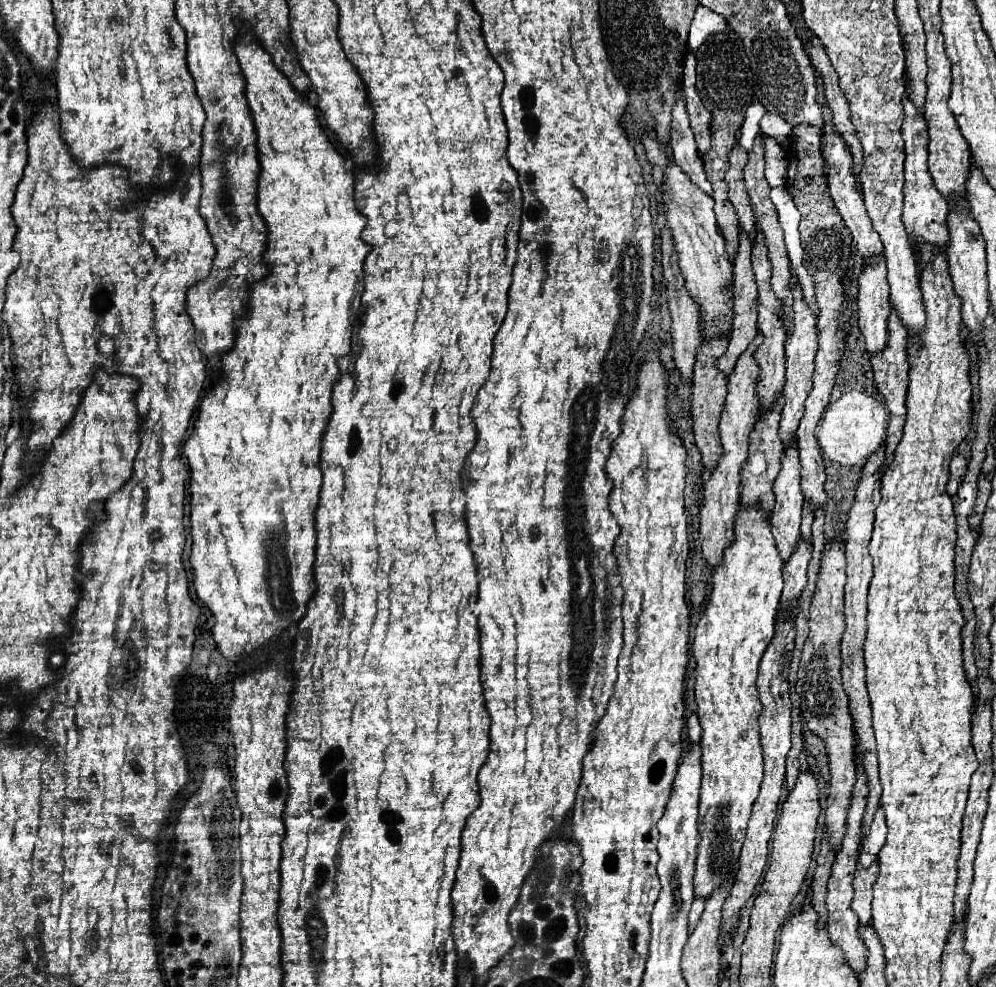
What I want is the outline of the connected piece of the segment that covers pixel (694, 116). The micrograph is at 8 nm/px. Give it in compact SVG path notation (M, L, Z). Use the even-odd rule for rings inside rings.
M687 53L685 67L683 67L683 95L687 105L687 115L691 119L691 129L695 133L697 151L703 157L711 147L711 113L701 103L701 97L695 87L695 55Z

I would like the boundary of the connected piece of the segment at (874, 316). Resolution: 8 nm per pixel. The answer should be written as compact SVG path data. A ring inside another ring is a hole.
M877 257L867 263L859 275L859 295L857 295L857 315L859 331L865 337L869 357L885 351L889 343L889 285L885 277L885 259Z

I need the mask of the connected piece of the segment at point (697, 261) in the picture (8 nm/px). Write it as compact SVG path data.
M643 137L643 145L647 149L647 159L651 165L659 165L663 169L663 203L667 207L667 225L673 231L675 249L679 253L679 265L687 281L687 289L691 297L701 305L703 315L703 335L721 335L731 331L733 321L733 293L731 279L733 267L725 253L725 239L717 227L713 213L713 199L705 195L699 187L695 187L689 177L677 167L671 159L667 159L665 151L659 149L655 137Z

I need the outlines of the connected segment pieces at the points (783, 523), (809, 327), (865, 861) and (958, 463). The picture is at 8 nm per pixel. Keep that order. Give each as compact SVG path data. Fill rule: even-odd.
M795 443L785 449L781 459L781 473L775 479L775 507L771 511L771 531L783 561L791 559L801 533L801 511L803 511L803 493L799 489L799 455Z
M791 279L791 289L793 289L793 311L795 311L795 329L793 335L787 339L785 343L785 357L787 357L787 383L783 389L783 411L781 411L781 427L779 427L779 437L783 441L785 447L789 447L795 441L795 431L799 427L799 419L803 417L803 407L805 407L805 399L811 391L811 383L813 383L813 371L815 371L815 353L817 353L817 329L815 329L815 317L811 313L811 309L803 303L801 299L801 291L795 283L795 279Z
M879 807L875 813L875 819L871 823L871 831L863 839L863 845L861 845L861 855L859 855L861 867L871 867L877 861L877 855L885 843L885 835L887 835L885 815L883 815L883 809Z
M953 455L953 459L951 459L951 477L949 477L949 483L947 483L947 493L949 495L957 493L965 471L967 471L967 459L963 455Z

